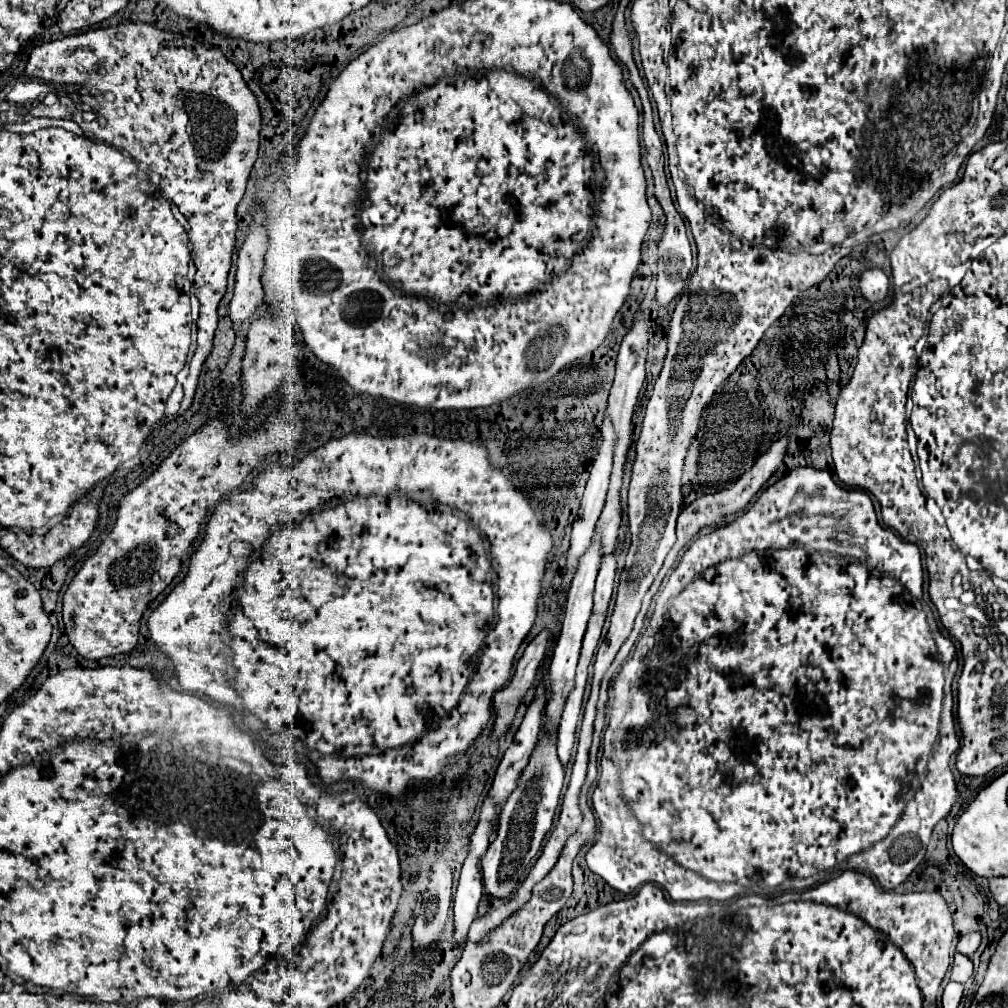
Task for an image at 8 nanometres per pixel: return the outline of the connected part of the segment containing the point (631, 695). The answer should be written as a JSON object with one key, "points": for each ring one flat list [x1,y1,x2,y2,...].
{"points":[[809,466,795,468,789,474,785,474,781,480,777,480,773,486,769,486,757,498,757,502,749,506,749,510,743,516,712,531,707,531,707,528,700,530,692,542,678,555,658,593,652,598,640,638,624,662,619,676,611,684,613,698,610,703,608,724,603,735,601,774,591,796,593,810,601,822,601,828,599,828,597,840,585,854,589,870,601,876,611,888,622,892,625,898,634,896,647,882,653,882,663,890,667,900,711,904,711,912,715,910,715,906,719,908,725,906,727,900,732,899,733,902,740,900,742,895,743,898,752,893,774,897,779,892,779,886,793,876,797,876,794,877,795,891,809,889,817,885,813,874,821,870,829,870,833,866,835,870,841,870,841,872,845,870,869,872,877,878,877,882,885,890,893,890,901,882,905,882,907,876,925,858,925,850,927,850,933,826,949,814,955,800,959,798,957,782,949,768,951,756,959,750,959,736,953,720,951,688,958,665,955,656,956,648,951,638,945,638,941,634,937,622,927,622,924,606,919,602,922,596,923,569,919,548,915,544,903,542,895,532,881,528,877,522,871,498,859,490,845,490,837,486,831,474,825,470,815,470]]}

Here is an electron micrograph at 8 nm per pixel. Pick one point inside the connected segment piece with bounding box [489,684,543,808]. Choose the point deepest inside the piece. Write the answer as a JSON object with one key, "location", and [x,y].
{"location":[516,756]}

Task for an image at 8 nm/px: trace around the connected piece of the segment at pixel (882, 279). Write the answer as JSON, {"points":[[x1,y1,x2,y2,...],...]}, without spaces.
{"points":[[867,268,861,272,861,292,869,302,879,302,885,300,889,292,889,278,885,276,883,270,879,268]]}

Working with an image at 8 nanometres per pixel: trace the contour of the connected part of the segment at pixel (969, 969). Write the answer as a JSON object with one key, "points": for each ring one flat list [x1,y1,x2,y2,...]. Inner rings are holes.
{"points":[[955,954,955,962,953,962,953,970,951,970,951,980,965,984,973,974,973,962,969,956,963,954]]}

